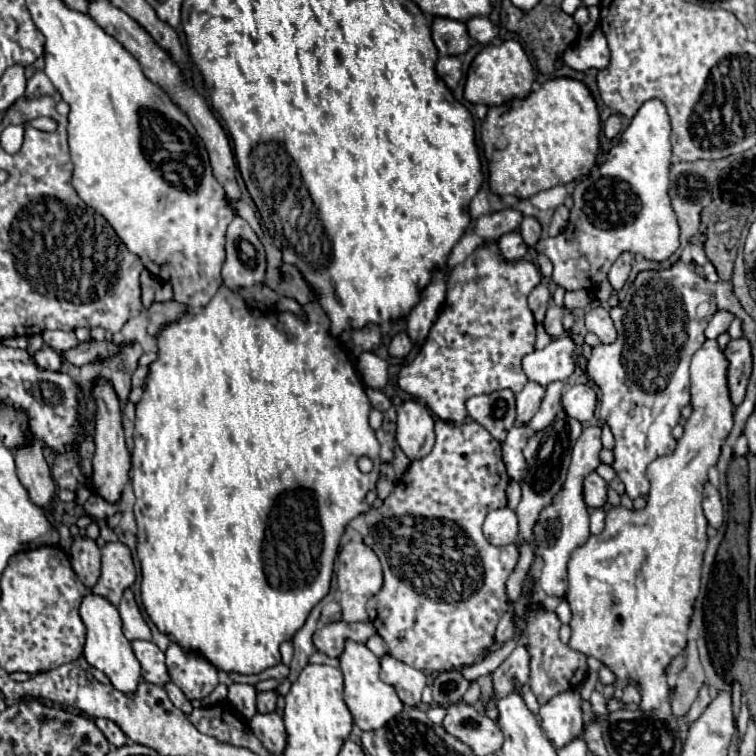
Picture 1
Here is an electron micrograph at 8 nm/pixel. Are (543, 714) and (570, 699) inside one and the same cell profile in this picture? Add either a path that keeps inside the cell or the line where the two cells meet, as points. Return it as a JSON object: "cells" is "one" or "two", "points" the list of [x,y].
{"cells":"one","points":[[558,708]]}

